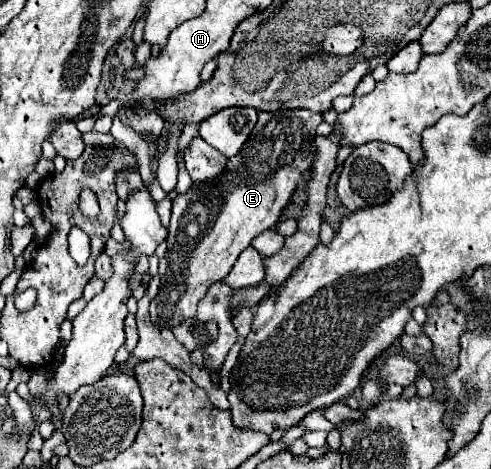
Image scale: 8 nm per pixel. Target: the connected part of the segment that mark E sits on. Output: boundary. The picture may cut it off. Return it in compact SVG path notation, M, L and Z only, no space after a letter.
M307 109L259 113L259 121L243 149L227 159L225 173L215 181L193 183L187 193L173 199L167 237L169 269L161 277L159 293L151 301L153 325L171 329L183 317L195 317L197 303L205 297L207 289L231 271L239 253L251 245L253 237L277 225L297 183L311 169L315 129L321 121L323 115Z

